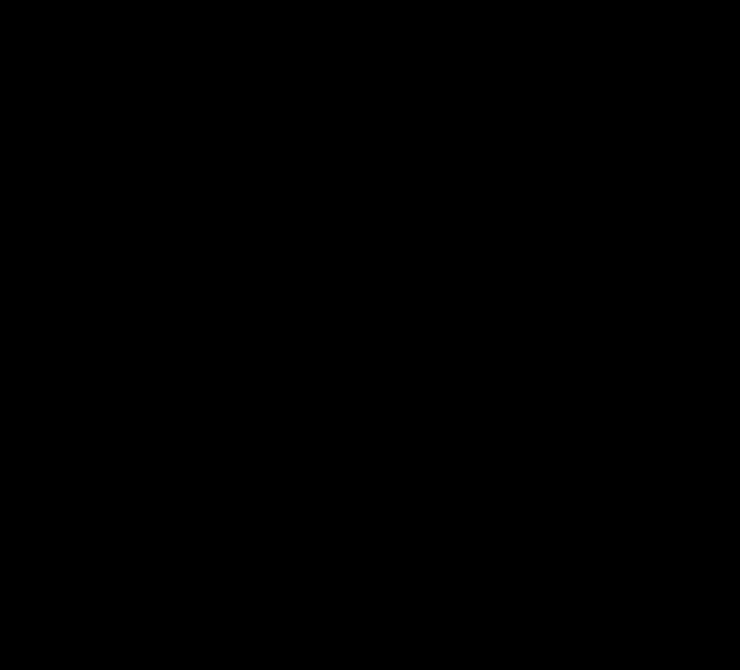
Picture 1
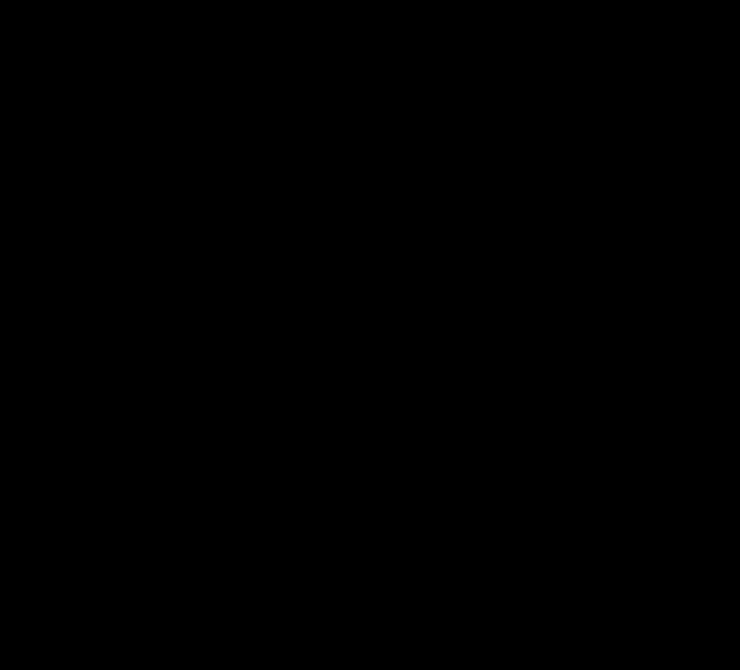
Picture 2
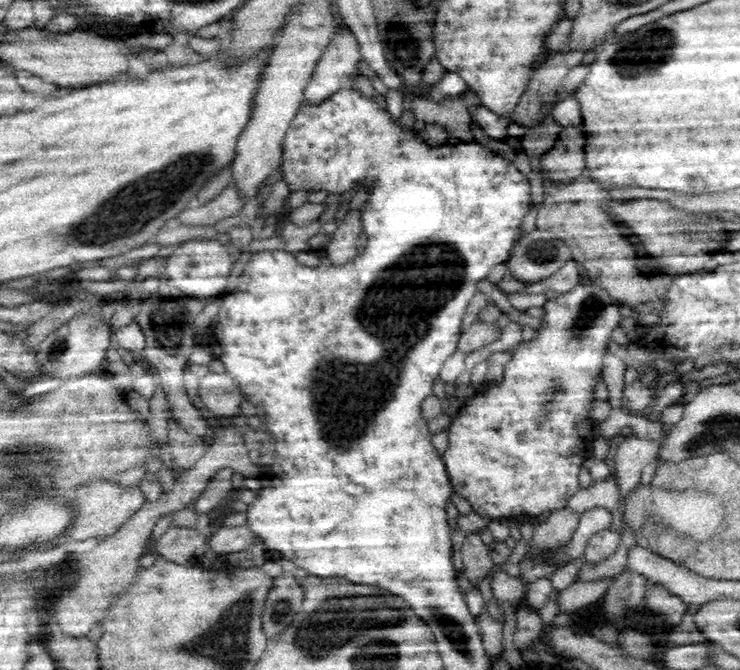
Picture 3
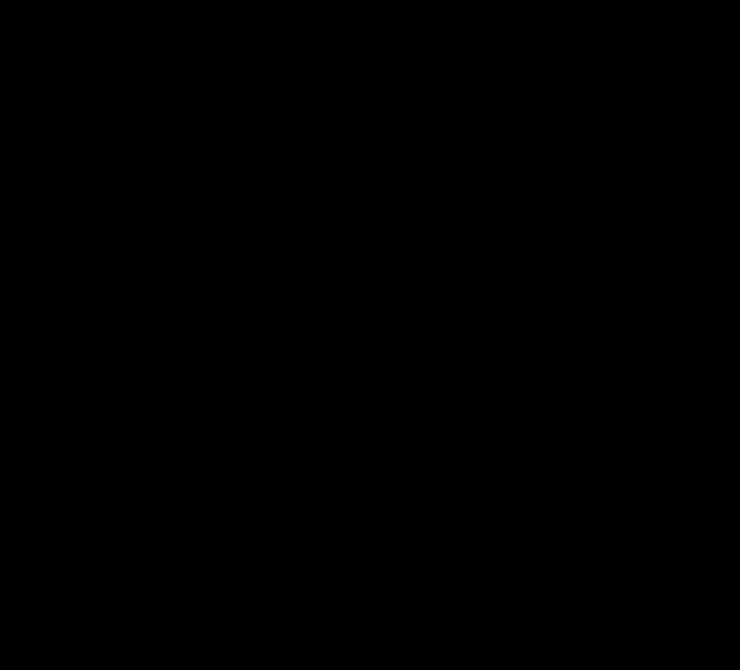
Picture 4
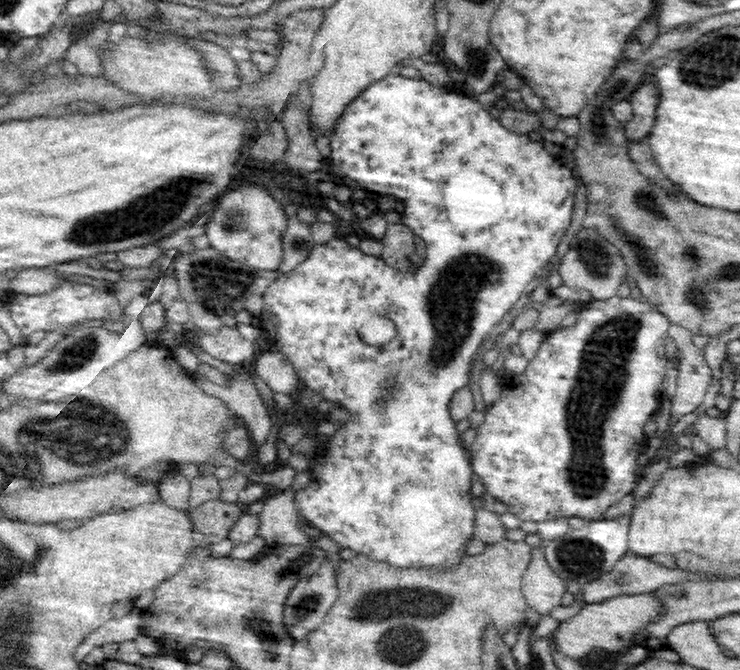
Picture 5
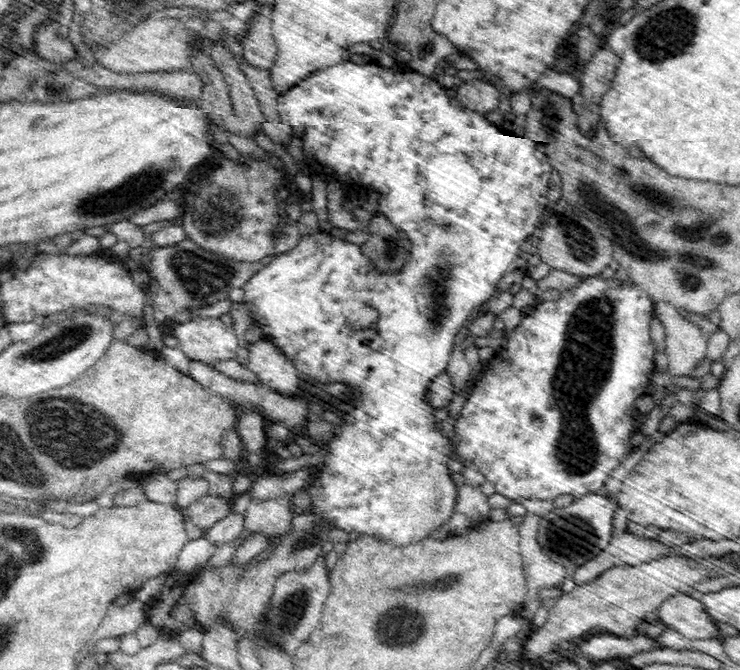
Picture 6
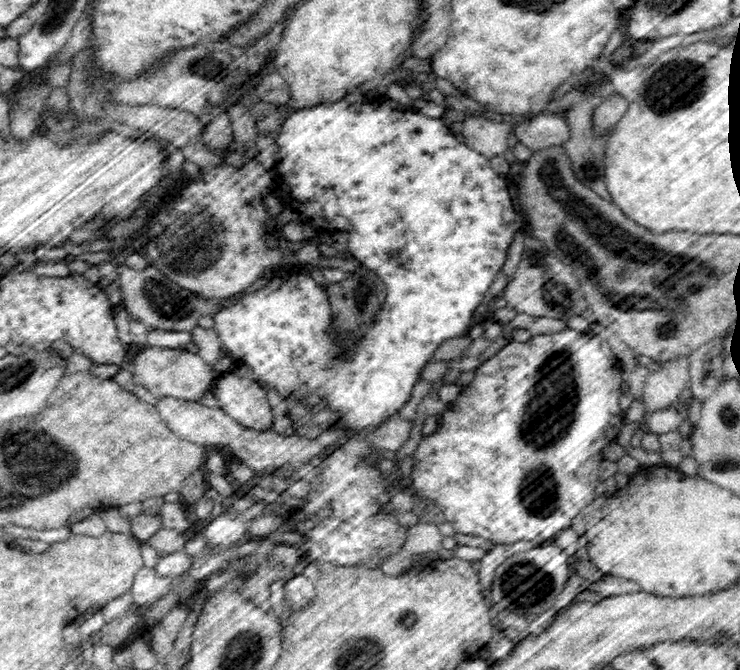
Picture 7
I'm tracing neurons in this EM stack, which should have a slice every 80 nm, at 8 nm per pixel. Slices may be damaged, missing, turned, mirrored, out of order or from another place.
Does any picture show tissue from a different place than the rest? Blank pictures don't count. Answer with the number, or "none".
none

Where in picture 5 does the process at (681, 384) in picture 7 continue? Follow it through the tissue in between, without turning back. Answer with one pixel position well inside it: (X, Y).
(695, 377)

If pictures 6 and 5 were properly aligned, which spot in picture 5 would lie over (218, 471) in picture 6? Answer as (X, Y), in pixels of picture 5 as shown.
(225, 484)

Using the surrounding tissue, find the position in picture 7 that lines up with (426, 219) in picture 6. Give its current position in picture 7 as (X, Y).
(400, 253)

